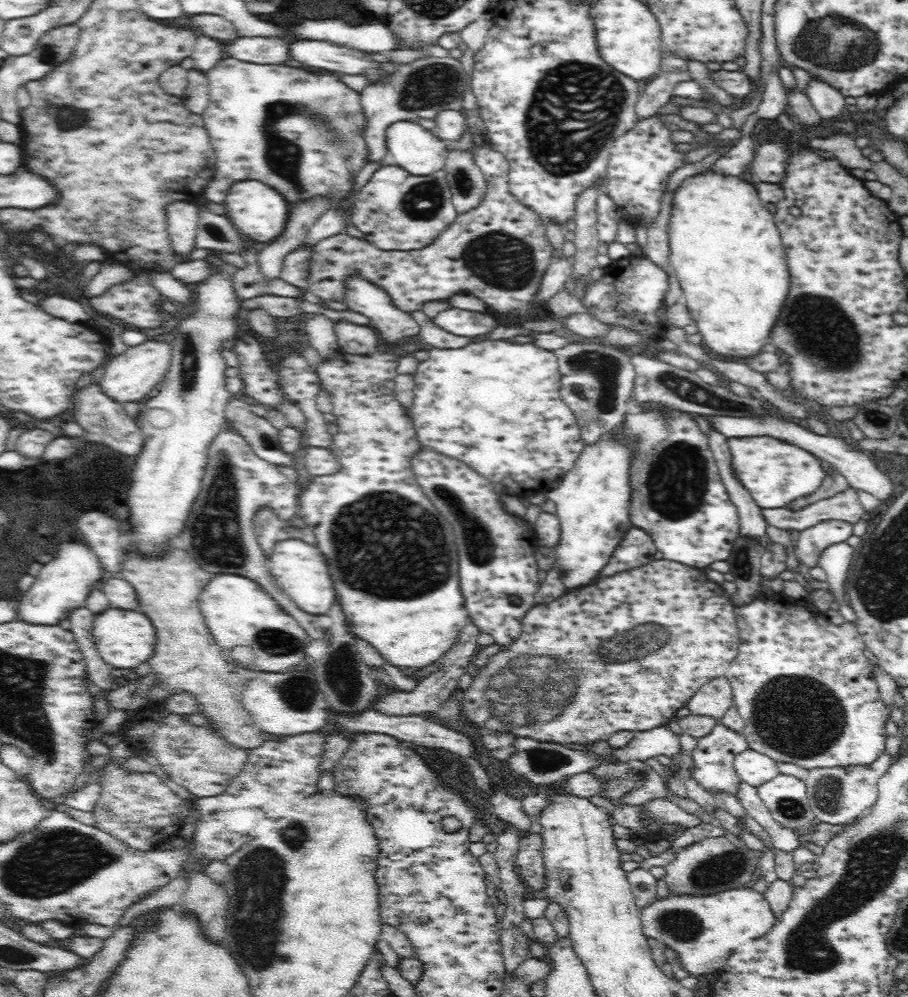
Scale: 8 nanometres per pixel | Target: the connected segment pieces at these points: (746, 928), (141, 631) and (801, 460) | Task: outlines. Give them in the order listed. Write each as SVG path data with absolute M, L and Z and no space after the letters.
M746 887L724 890L712 896L672 894L641 909L642 933L676 952L682 967L694 977L719 971L734 949L756 936L763 937L777 920L765 896Z
M107 609L96 615L92 635L96 639L96 649L100 657L114 668L136 668L152 658L157 635L152 621L140 610Z
M753 436L728 438L728 450L736 479L750 492L756 504L762 508L782 508L793 500L812 494L825 479L825 470L815 453L799 446L780 442L777 437Z

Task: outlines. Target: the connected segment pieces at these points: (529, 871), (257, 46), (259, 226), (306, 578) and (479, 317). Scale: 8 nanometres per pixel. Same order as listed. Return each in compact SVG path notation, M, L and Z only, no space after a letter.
M528 834L520 841L519 851L514 861L523 882L532 886L534 890L542 891L546 887L544 874L543 840L536 834Z
M252 37L228 40L232 42L226 50L226 56L242 62L254 64L284 64L290 60L286 40L270 40L270 38Z
M244 180L244 182L232 184L224 204L226 216L232 221L233 226L257 245L268 243L268 240L273 241L278 234L281 234L288 222L290 204L284 200L283 196L278 196L278 192L274 188L270 188L258 180Z
M282 540L274 546L269 556L270 572L278 586L308 615L327 615L334 604L334 588L328 576L328 566L320 556L320 550L302 540Z
M454 307L439 312L430 321L450 334L471 338L488 334L498 326L498 320L491 313L471 312Z

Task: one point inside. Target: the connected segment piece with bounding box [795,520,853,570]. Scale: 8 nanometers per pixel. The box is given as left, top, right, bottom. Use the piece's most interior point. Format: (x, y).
(811, 542)

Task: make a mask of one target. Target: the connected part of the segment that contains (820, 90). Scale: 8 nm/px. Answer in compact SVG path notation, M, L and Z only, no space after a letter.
M810 80L806 84L804 92L822 118L840 116L847 105L844 101L846 96L823 80Z

